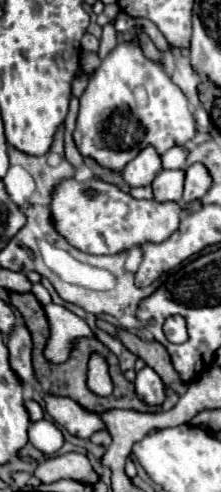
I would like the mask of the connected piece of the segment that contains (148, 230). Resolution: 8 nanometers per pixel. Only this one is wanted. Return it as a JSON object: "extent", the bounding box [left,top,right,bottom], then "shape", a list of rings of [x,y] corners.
{"extent":[51,178,181,254],"shape":[[[75,178],[61,180],[53,186],[51,220],[55,230],[75,248],[87,254],[119,254],[147,242],[161,242],[179,228],[181,206],[161,204],[155,200],[135,200],[117,186],[99,178],[77,182]]]}

